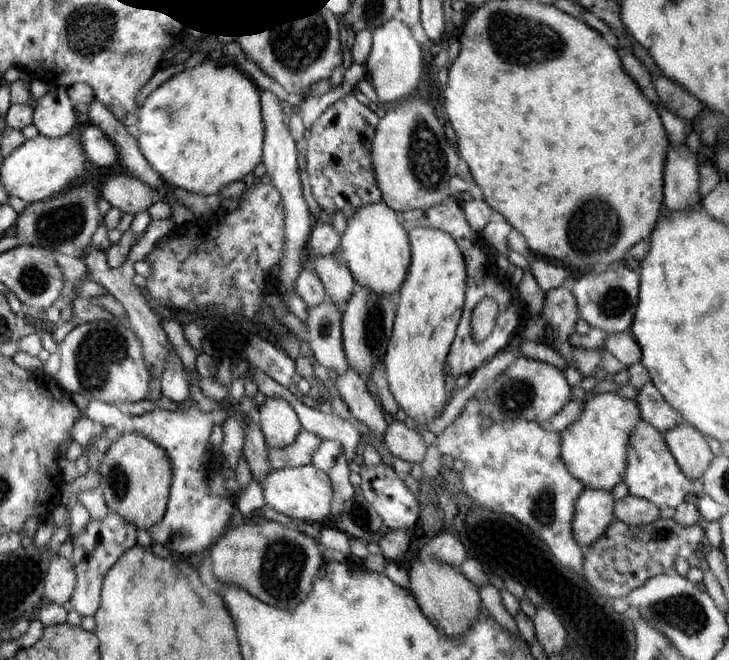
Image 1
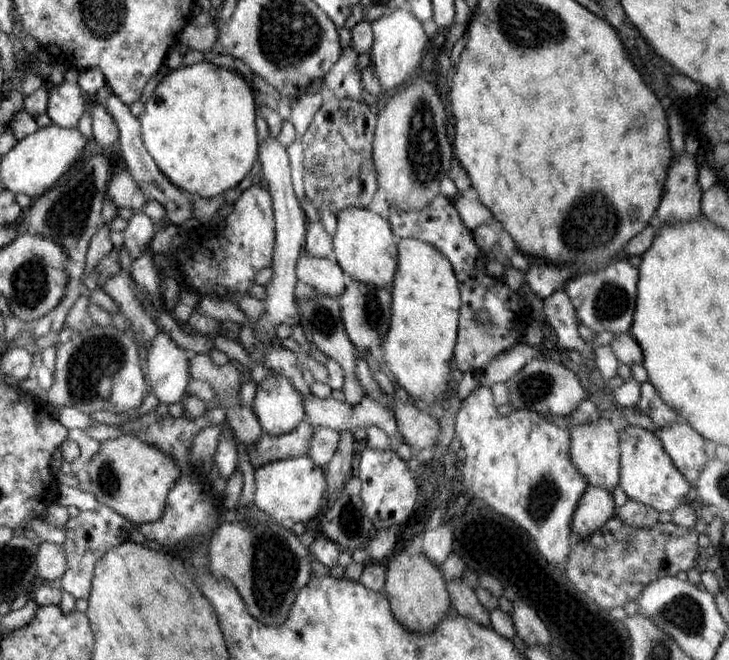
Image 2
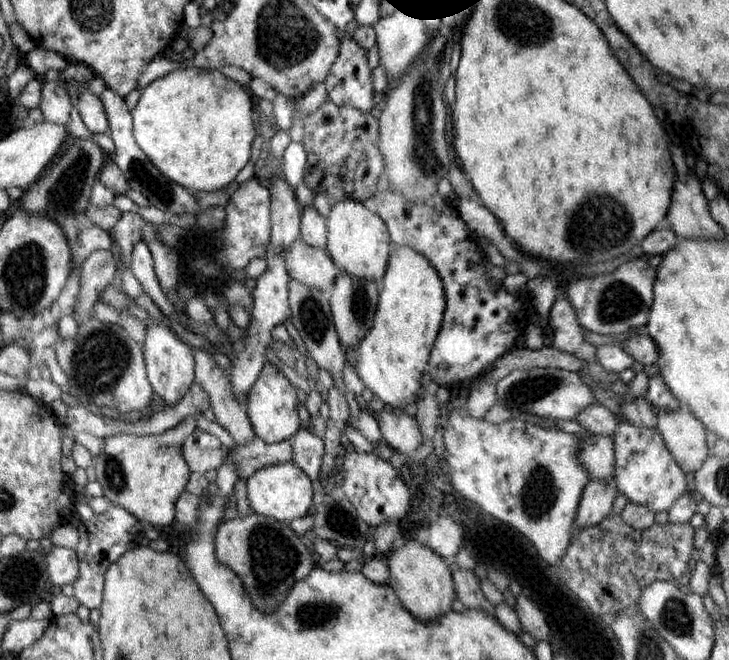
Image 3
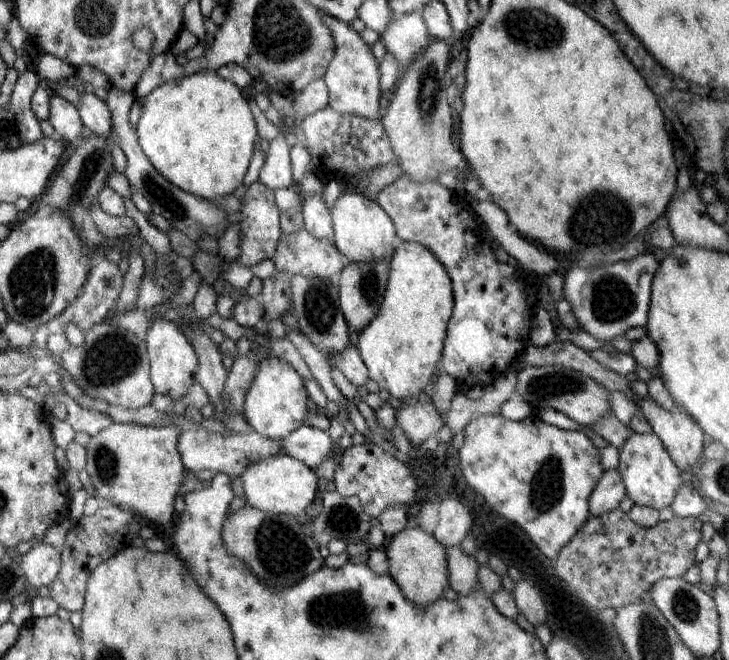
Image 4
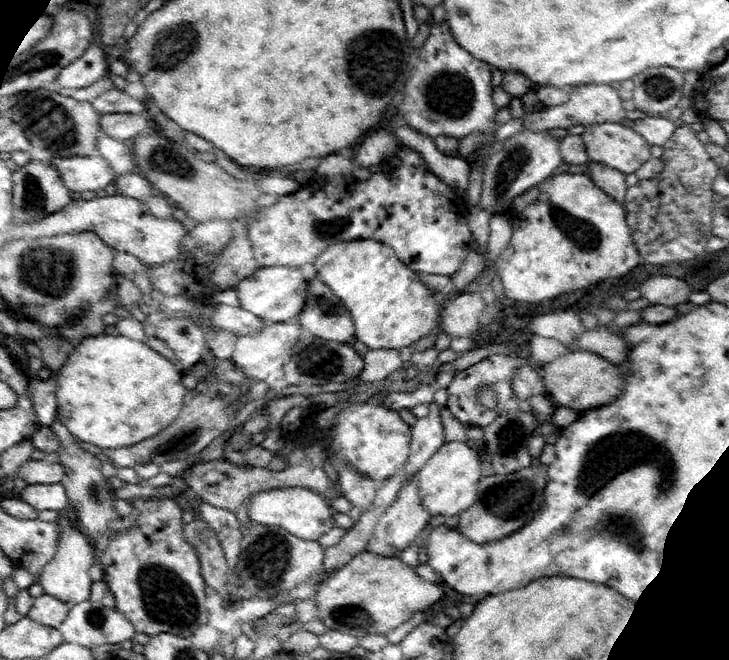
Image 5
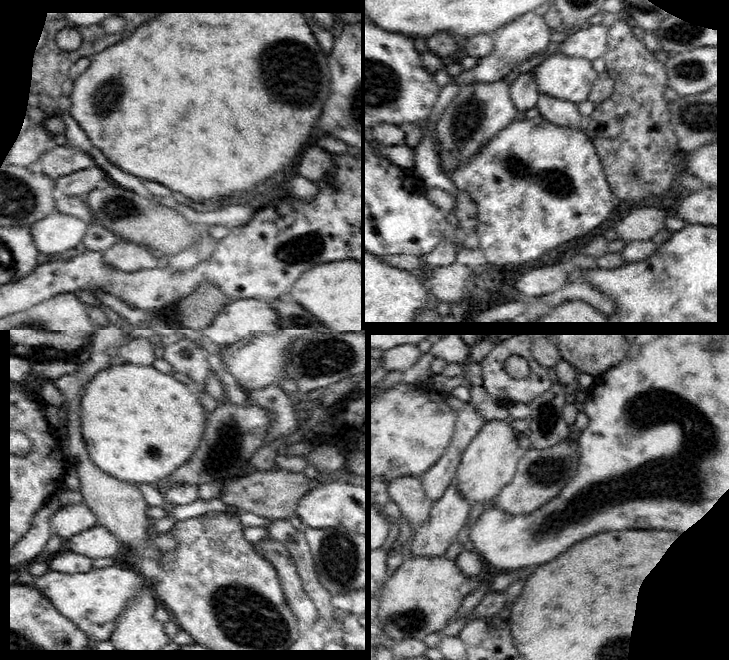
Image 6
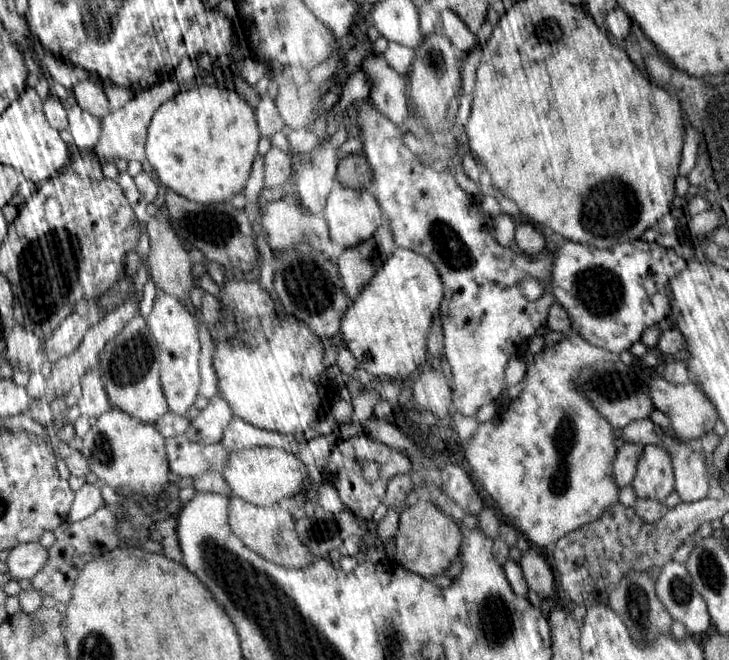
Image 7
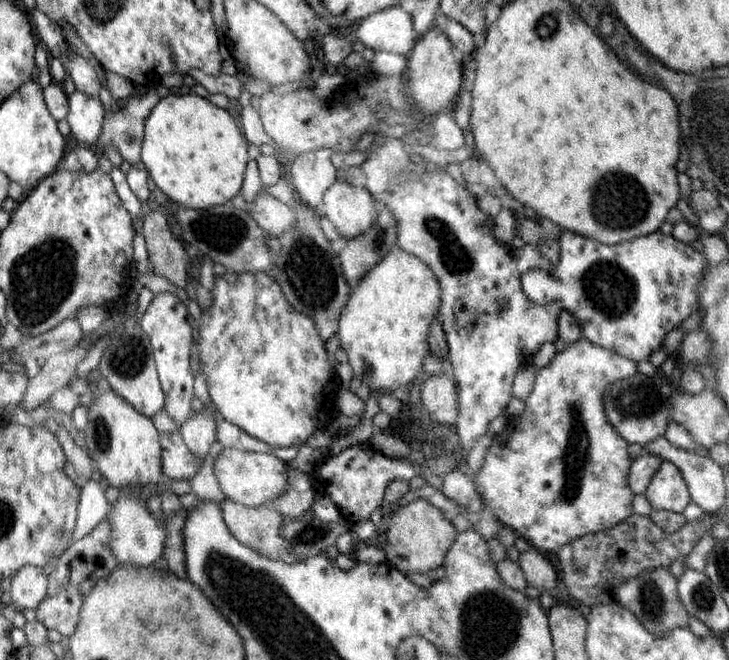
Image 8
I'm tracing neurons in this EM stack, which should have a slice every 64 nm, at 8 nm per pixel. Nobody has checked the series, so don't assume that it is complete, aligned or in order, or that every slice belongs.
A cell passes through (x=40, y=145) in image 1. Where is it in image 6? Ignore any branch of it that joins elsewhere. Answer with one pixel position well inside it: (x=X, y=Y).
(x=137, y=633)

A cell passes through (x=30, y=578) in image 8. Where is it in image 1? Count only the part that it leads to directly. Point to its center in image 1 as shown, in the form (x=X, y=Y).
(x=60, y=585)

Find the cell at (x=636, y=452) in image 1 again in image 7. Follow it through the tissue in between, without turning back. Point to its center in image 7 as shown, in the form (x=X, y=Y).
(x=655, y=479)

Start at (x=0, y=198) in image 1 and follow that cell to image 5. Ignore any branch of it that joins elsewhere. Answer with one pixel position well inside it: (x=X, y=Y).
(x=46, y=610)

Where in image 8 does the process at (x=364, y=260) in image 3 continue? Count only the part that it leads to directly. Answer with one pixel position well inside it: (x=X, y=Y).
(x=352, y=210)

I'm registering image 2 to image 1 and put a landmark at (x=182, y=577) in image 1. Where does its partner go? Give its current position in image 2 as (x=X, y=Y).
(x=176, y=577)

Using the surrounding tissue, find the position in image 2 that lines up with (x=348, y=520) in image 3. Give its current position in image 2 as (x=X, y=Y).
(x=353, y=517)

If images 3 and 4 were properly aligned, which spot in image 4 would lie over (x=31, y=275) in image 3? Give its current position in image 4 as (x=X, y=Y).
(x=38, y=283)

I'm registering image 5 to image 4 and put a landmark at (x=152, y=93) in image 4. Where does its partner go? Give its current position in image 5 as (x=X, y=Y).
(x=56, y=414)

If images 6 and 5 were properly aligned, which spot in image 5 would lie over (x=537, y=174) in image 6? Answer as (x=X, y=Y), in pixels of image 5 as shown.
(x=571, y=220)

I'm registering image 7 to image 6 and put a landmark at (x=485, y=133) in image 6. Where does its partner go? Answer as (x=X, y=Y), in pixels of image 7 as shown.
(x=587, y=402)

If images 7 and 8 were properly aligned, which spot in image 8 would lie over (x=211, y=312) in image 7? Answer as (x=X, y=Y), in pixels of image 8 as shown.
(x=208, y=311)

